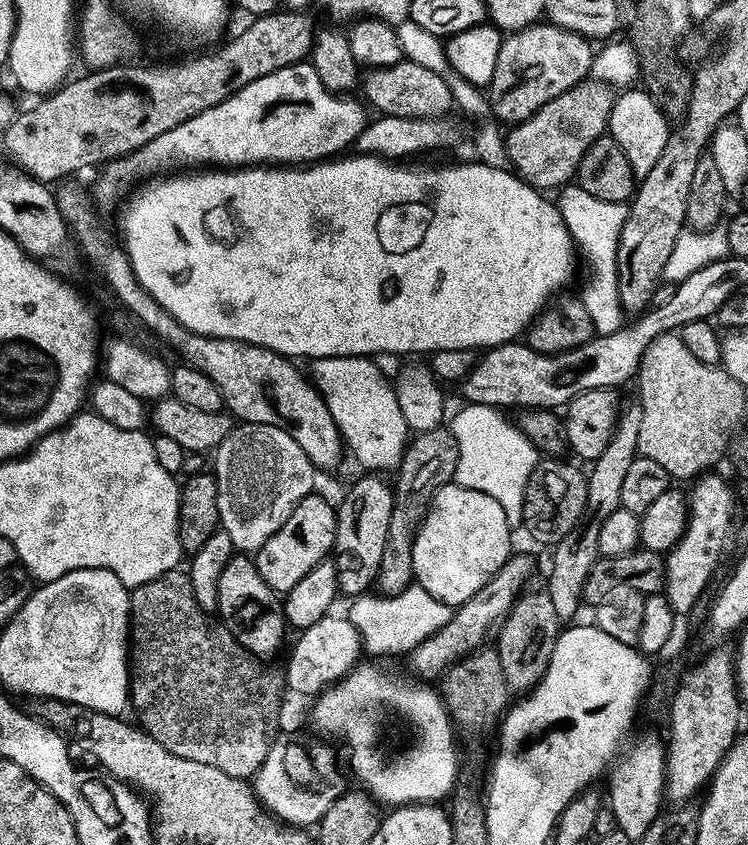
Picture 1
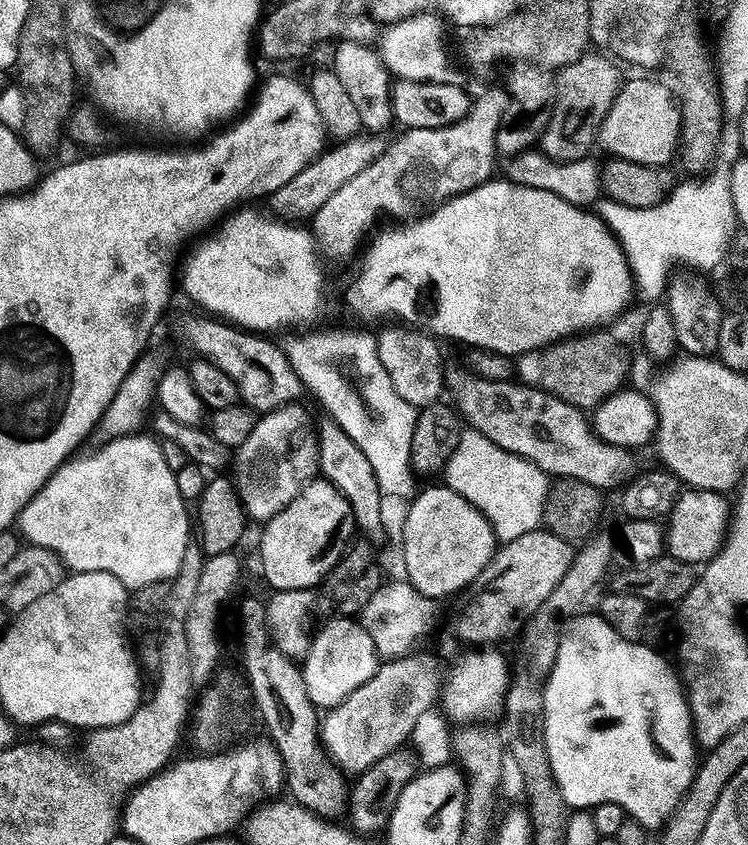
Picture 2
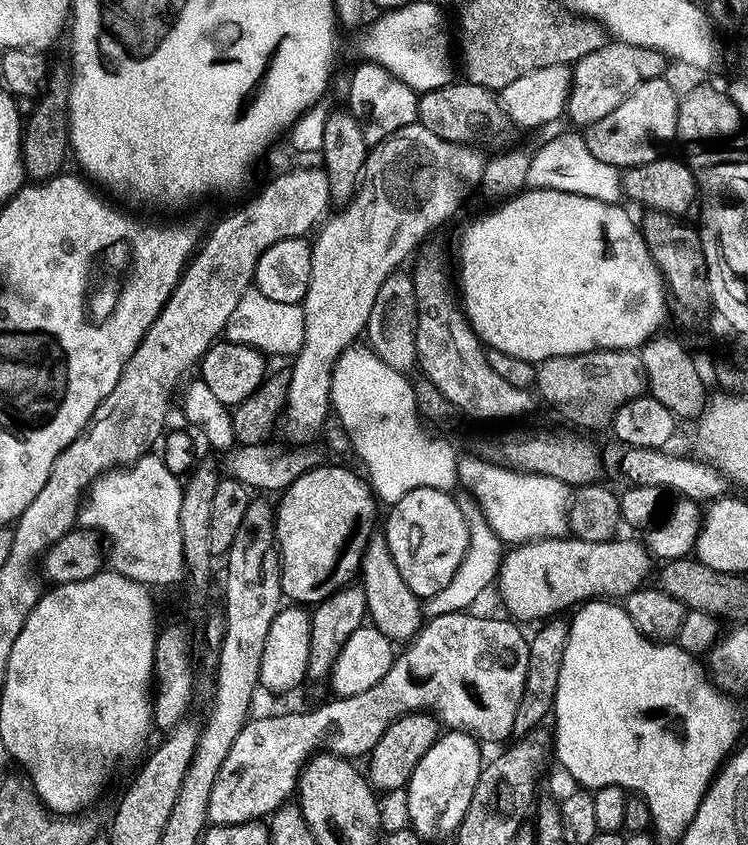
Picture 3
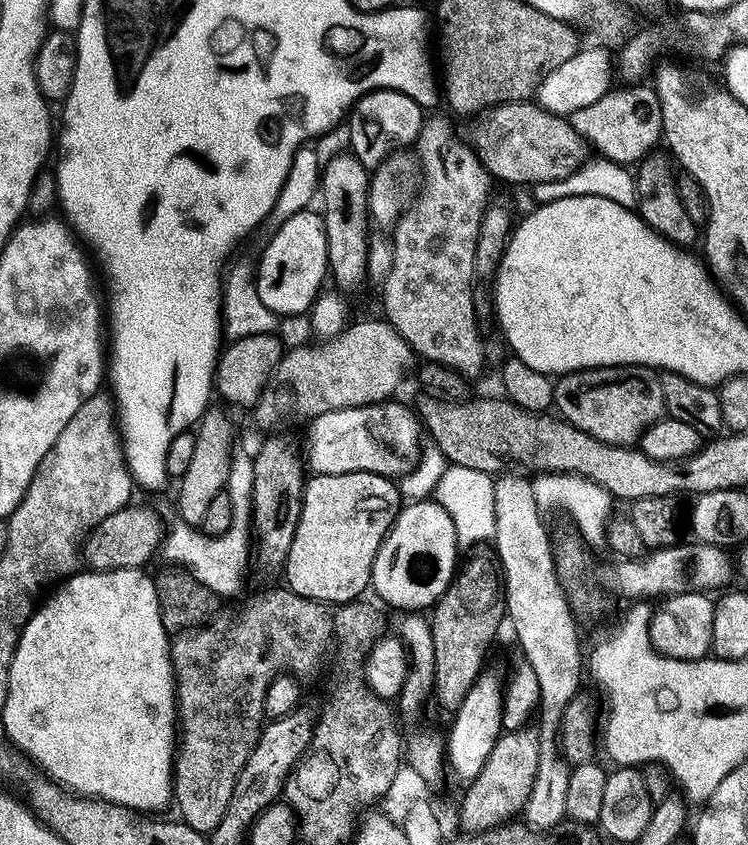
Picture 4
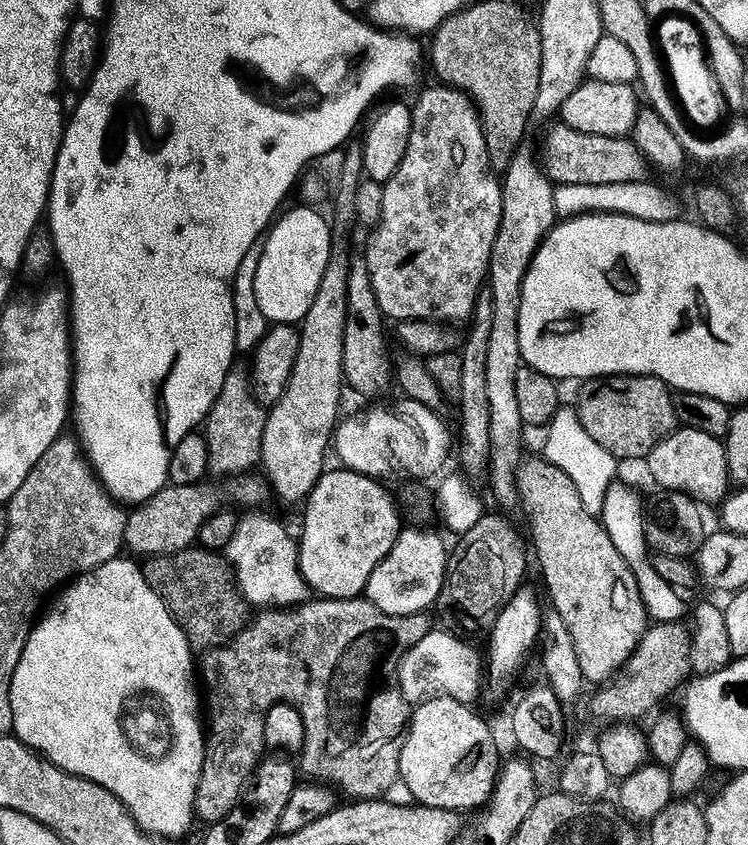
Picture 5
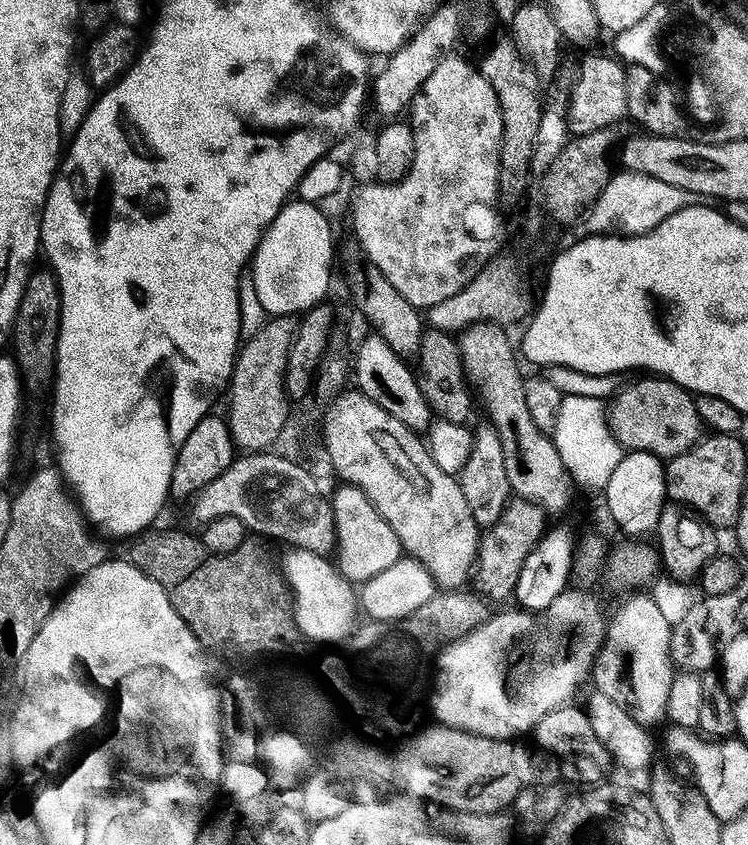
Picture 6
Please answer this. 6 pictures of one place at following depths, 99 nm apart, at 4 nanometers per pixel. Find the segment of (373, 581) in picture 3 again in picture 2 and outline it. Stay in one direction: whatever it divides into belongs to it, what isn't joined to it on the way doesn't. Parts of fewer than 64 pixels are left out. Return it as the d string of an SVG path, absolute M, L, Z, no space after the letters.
M324 418L321 424L319 421L316 454L319 475L330 481L344 495L346 502L350 502L353 525L357 528L359 535L372 547L382 547L381 545L386 540L382 512L384 500L378 486L378 478L374 478L374 466L370 466L366 454L362 454L362 450L358 450L358 446L350 438L350 434L346 434L346 430L342 430L342 426L335 424L331 418Z

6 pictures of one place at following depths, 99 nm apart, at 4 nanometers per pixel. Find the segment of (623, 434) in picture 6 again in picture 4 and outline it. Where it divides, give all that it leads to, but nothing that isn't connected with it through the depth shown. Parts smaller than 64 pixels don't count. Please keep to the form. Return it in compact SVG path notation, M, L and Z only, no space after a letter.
M621 366L575 371L569 376L561 375L561 380L555 381L554 408L568 423L590 434L590 438L598 438L598 442L606 442L616 448L627 448L635 445L650 425L665 419L660 376L653 369Z

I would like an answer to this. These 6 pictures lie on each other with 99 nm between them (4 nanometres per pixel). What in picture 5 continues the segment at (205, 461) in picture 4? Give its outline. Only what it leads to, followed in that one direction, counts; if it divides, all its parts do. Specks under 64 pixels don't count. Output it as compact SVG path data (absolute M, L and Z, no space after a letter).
M240 366L233 367L226 374L218 398L202 421L202 435L208 447L208 471L212 476L231 478L260 464L265 415L265 405L259 404L252 393L249 373L245 369L243 372Z

